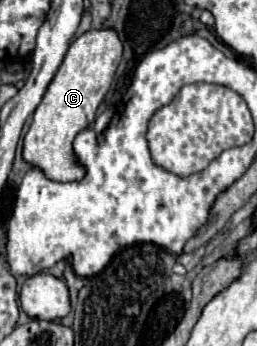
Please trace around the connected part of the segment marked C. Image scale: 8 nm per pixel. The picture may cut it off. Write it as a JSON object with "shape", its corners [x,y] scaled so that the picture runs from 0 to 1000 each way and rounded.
{"shape":[[[444,81],[342,87],[272,127],[257,168],[226,197],[218,220],[202,225],[163,295],[132,318],[117,370],[93,393],[86,457],[163,486],[195,520],[272,526],[319,514],[327,503],[319,480],[288,480],[296,468],[280,445],[280,405],[350,353],[366,353],[366,329],[436,249],[467,173],[475,173],[475,121]]]}

